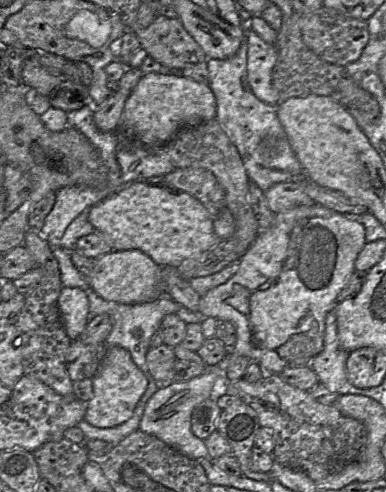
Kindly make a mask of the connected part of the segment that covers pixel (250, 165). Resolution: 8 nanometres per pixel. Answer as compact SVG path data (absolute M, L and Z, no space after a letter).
M247 42L227 59L208 59L208 85L216 102L216 120L236 146L247 176L262 191L280 182L304 178L304 172L281 125L276 106L260 101L252 92L247 80Z

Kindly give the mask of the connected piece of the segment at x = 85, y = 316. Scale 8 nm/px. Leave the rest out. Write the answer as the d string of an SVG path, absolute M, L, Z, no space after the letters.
M63 287L58 307L65 331L72 341L77 340L89 321L89 301L80 288Z

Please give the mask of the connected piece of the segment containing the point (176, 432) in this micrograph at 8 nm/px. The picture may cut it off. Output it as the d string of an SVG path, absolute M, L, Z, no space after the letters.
M225 361L215 366L206 367L201 375L186 382L173 382L159 389L147 402L139 430L157 437L182 454L199 460L208 458L204 441L191 431L191 416L194 408L202 401L215 396L222 377L225 379Z

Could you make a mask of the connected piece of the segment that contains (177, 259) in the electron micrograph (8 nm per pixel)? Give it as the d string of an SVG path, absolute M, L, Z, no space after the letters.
M161 177L127 182L126 185L88 209L89 222L95 231L102 232L108 237L112 251L140 250L160 267L177 267L183 260L199 257L221 241L213 230L214 217L199 200L190 194L172 187Z

